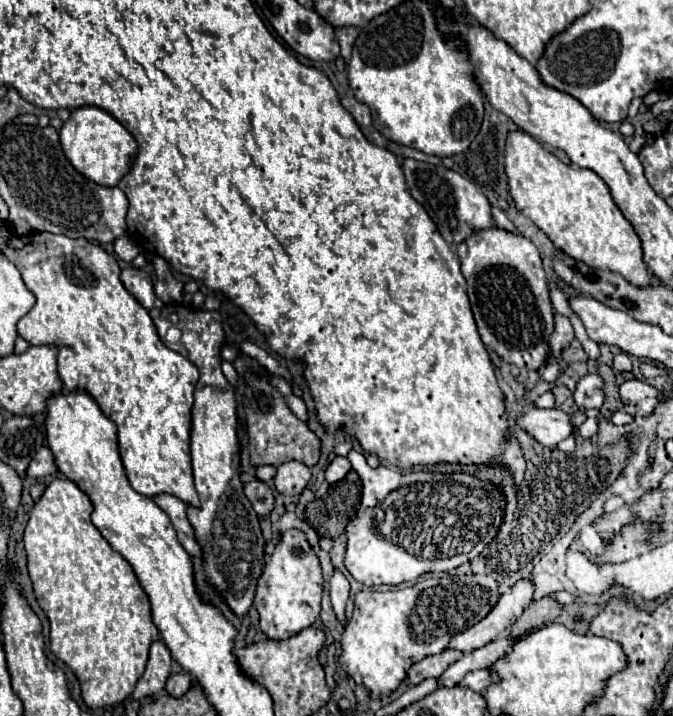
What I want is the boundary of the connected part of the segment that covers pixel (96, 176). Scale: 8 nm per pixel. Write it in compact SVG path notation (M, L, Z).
M100 107L74 109L70 119L60 129L60 145L76 171L104 187L116 187L116 183L132 169L138 153L134 137L108 111L102 111Z

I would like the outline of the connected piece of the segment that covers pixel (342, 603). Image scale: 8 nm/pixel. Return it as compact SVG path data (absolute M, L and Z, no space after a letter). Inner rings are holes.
M336 571L330 579L330 601L332 601L332 607L334 607L334 613L336 613L336 619L344 625L346 617L344 617L344 609L346 609L346 601L348 601L348 591L350 591L350 583L348 579Z

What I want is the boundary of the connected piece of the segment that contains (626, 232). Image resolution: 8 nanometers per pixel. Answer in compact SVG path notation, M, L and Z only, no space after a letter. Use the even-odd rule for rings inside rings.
M524 131L508 133L504 171L516 209L530 217L558 249L574 255L574 259L582 259L590 267L618 271L630 283L654 283L642 259L642 245L636 231L616 207L608 185L594 171L564 165Z

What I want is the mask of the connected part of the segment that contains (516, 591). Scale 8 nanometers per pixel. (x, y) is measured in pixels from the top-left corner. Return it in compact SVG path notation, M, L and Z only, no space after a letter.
M520 579L508 593L502 593L498 597L496 605L482 621L458 633L448 647L460 649L464 653L484 647L486 643L490 643L490 639L502 635L502 631L506 631L522 615L522 611L530 605L532 597L534 597L534 583L530 579Z

